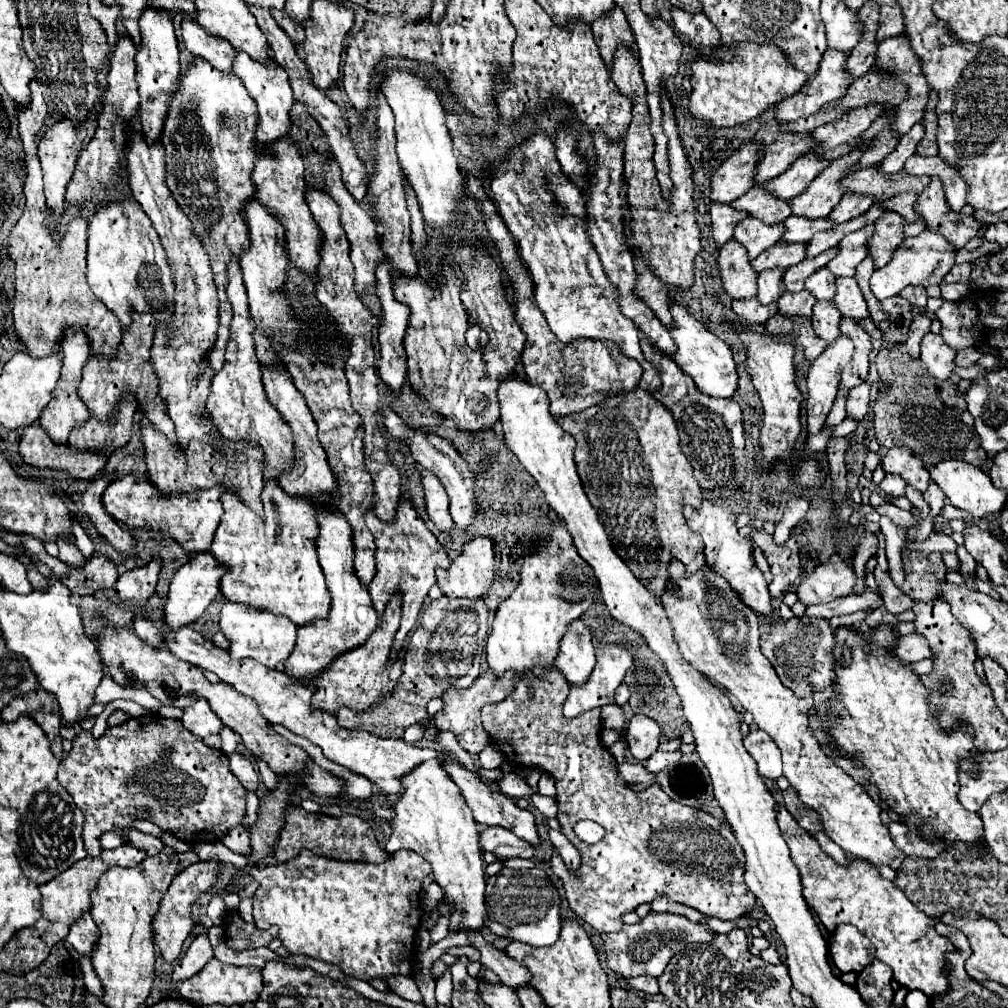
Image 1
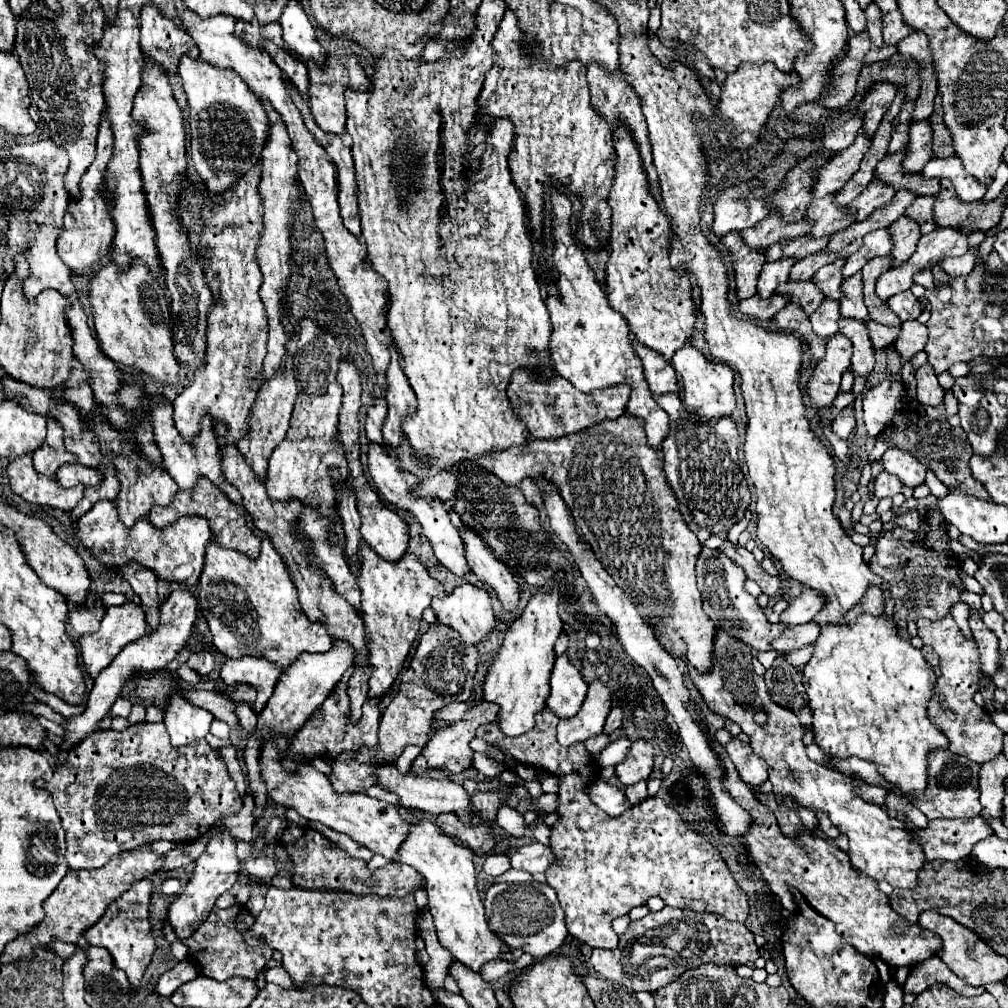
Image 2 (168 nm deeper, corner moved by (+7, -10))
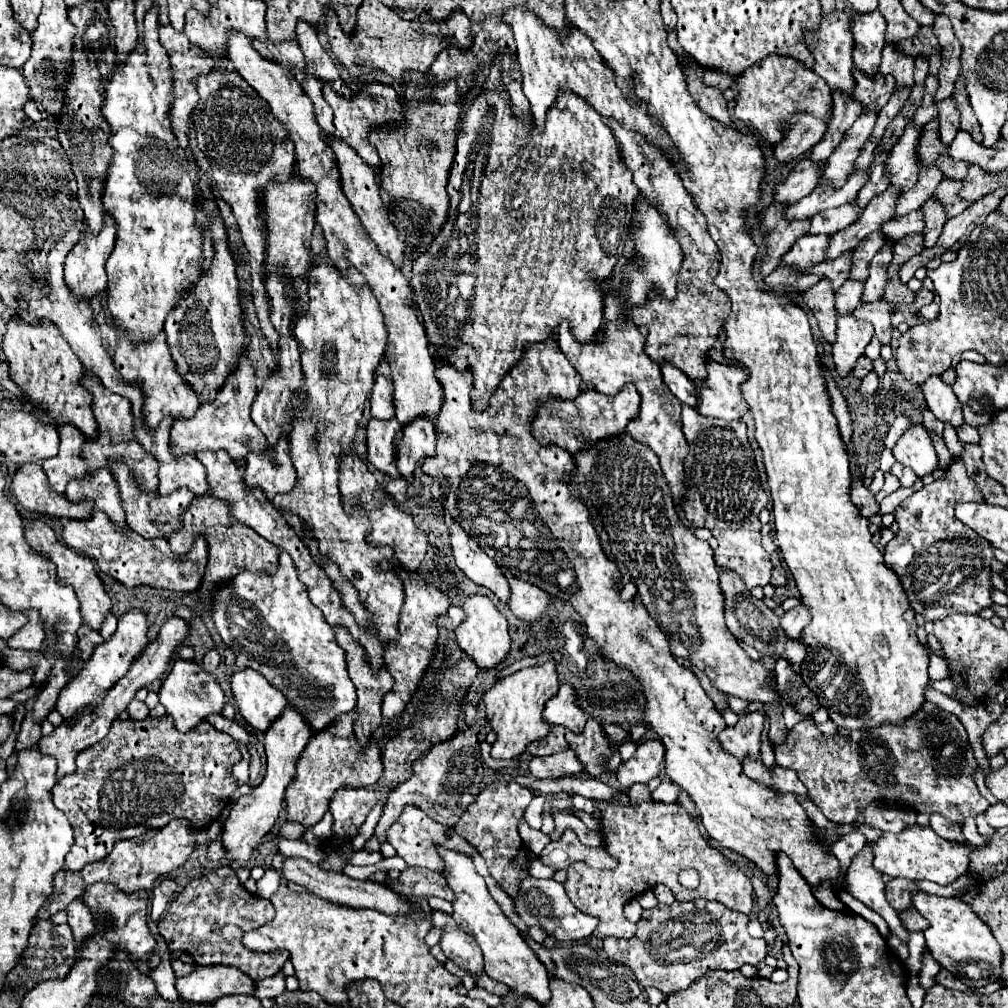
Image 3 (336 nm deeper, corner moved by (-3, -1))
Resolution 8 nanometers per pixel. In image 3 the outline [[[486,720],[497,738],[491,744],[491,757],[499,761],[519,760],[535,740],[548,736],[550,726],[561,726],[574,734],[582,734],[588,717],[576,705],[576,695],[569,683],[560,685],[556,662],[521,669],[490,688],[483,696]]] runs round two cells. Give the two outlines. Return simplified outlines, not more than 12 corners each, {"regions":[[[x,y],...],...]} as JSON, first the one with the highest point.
{"regions":[[[556,662],[521,669],[483,696],[491,757],[519,760],[545,738]],[[569,683],[560,685],[543,721],[582,734],[588,717]]]}

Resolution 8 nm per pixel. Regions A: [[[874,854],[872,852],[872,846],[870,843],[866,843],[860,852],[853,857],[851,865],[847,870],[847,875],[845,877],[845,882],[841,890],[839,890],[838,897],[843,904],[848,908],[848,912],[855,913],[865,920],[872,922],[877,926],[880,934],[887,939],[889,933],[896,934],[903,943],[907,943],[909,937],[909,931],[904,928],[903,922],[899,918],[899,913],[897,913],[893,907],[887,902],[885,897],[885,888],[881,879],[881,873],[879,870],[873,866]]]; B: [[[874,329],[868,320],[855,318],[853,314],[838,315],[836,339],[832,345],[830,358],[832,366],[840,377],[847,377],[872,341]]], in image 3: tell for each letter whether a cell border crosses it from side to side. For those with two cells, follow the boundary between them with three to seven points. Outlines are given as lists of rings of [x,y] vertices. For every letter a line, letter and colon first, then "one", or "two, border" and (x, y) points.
A: two, border (842, 888), (845, 888), (865, 905), (873, 909), (886, 923), (890, 931)
B: one

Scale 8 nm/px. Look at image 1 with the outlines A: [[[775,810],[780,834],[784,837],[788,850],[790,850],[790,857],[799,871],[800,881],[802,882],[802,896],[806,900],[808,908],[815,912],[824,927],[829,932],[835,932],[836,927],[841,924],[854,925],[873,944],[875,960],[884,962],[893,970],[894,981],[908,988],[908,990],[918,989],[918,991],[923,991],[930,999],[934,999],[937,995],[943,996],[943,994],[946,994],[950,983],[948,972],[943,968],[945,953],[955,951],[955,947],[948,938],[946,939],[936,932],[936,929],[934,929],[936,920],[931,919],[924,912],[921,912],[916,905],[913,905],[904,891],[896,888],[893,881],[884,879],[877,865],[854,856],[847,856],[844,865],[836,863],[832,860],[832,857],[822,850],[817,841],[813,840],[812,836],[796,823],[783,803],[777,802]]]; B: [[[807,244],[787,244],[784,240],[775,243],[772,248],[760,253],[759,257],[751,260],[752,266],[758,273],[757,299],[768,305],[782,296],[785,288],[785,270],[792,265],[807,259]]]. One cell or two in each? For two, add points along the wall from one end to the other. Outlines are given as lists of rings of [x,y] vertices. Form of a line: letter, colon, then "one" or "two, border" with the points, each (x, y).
A: one
B: two, border (785, 269), (780, 267), (765, 268), (758, 274)

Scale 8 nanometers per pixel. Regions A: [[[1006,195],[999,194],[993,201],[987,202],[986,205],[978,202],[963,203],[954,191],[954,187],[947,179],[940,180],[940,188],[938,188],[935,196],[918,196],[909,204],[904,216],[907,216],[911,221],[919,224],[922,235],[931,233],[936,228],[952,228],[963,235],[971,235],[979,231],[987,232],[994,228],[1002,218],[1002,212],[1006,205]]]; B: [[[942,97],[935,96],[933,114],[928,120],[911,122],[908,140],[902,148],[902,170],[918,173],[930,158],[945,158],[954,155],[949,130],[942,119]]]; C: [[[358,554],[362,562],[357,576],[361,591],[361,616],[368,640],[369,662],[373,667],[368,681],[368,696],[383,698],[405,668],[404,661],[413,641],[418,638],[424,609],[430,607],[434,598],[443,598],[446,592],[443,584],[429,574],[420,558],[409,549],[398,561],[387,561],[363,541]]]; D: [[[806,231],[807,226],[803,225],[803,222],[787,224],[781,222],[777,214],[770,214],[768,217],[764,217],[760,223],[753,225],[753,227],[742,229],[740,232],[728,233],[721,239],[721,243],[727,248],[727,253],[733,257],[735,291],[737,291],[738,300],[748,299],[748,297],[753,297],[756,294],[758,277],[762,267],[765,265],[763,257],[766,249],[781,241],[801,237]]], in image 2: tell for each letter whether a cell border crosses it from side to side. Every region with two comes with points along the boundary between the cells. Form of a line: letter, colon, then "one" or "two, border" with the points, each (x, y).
A: two, border (934, 196), (931, 220), (936, 227)
B: two, border (928, 119), (931, 132), (931, 146), (929, 148), (931, 156)
C: one
D: two, border (740, 232), (741, 239), (752, 249), (765, 250)

